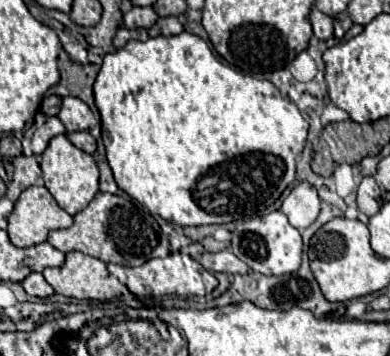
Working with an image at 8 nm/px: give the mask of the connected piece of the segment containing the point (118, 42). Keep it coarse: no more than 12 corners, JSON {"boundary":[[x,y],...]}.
{"boundary":[[121,26],[113,44],[123,48],[129,40],[137,38],[137,30]]}

